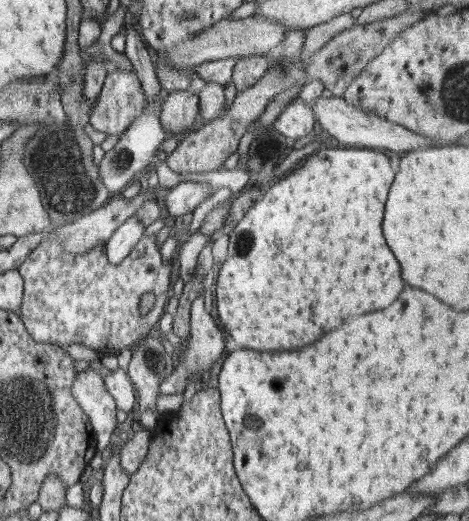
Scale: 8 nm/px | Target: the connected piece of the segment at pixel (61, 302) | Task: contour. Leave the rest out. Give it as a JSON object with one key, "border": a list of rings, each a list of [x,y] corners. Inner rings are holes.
{"border":[[[156,233],[143,236],[132,252],[119,264],[108,261],[106,241],[82,254],[64,251],[58,239],[42,241],[17,269],[24,283],[21,317],[29,335],[34,341],[43,344],[58,344],[64,347],[79,343],[101,352],[102,355],[116,355],[125,347],[132,350],[142,338],[149,335],[150,329],[158,323],[158,320],[160,322],[160,317],[166,311],[168,299],[172,295],[177,266],[173,260],[169,264],[163,263],[156,241]],[[144,293],[154,293],[154,306],[142,316],[138,307],[140,297]]]}

